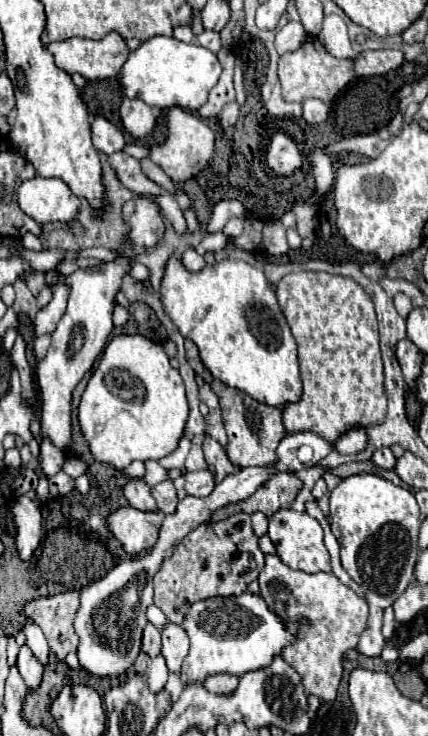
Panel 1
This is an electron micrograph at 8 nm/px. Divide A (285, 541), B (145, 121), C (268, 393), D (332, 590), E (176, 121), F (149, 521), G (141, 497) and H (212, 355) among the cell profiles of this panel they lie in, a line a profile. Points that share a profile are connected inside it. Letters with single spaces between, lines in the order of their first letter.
A
B
C H
D
E
F
G

